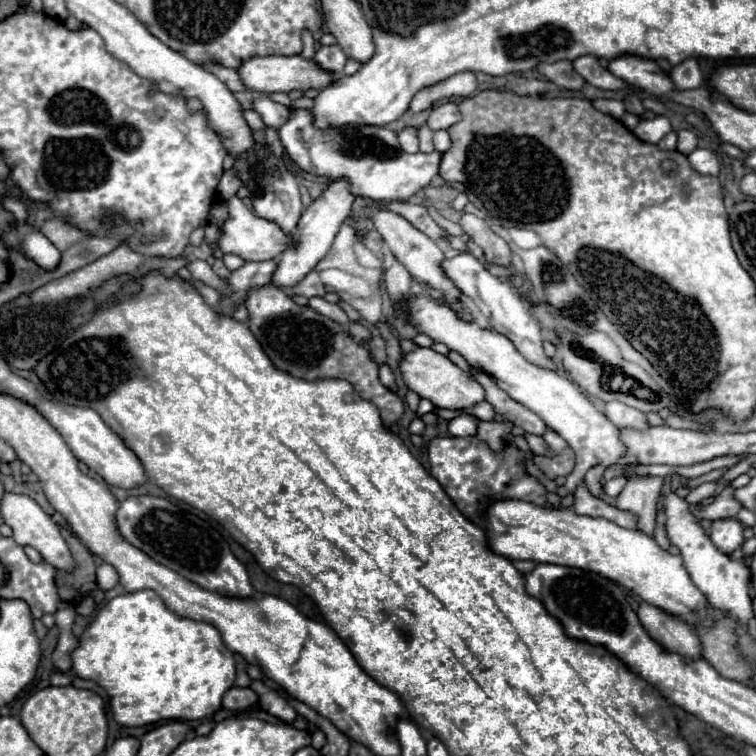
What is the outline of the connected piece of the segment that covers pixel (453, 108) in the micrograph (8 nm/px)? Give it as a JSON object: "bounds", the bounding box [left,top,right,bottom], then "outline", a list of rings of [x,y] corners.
{"bounds":[428,101,462,131],"outline":[[[448,101],[448,103],[438,105],[438,107],[432,109],[432,113],[428,117],[428,125],[430,125],[430,129],[438,131],[438,129],[452,127],[454,123],[458,123],[458,119],[462,119],[462,115],[458,111],[458,105],[452,103],[452,101]]]}

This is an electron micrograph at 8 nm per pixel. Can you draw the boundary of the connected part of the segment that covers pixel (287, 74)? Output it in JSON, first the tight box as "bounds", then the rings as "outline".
{"bounds":[236,55,332,93],"outline":[[[266,55],[266,57],[250,57],[246,61],[242,61],[242,65],[236,69],[236,73],[240,75],[240,81],[244,83],[246,89],[250,91],[258,91],[258,93],[288,93],[292,89],[324,89],[326,85],[332,83],[332,75],[322,71],[314,61],[306,61],[300,55],[294,57],[282,57],[282,55]]]}

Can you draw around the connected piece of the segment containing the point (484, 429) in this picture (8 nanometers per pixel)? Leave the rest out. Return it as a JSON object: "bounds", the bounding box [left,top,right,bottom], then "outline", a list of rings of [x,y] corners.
{"bounds":[478,421,512,451],"outline":[[[480,421],[478,423],[478,437],[490,445],[490,449],[498,451],[502,449],[504,435],[508,435],[512,429],[512,423],[496,423],[496,421]]]}

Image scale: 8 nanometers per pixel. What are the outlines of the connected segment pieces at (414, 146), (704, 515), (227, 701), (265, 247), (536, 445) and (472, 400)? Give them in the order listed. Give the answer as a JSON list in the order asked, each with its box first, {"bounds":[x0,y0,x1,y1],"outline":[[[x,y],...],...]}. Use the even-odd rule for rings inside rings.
[{"bounds":[398,127,418,153],"outline":[[[404,127],[398,133],[398,141],[406,153],[418,153],[418,137],[416,137],[416,127]]]},{"bounds":[690,487,740,521],"outline":[[[726,487],[718,497],[716,497],[716,501],[710,505],[710,507],[706,507],[706,509],[698,509],[696,505],[692,505],[690,507],[690,511],[694,511],[694,517],[696,519],[710,519],[710,521],[714,521],[714,519],[732,519],[732,517],[736,517],[736,513],[740,511],[740,503],[734,499],[734,489],[732,487]]]},{"bounds":[222,687,258,709],"outline":[[[232,687],[222,697],[222,707],[226,709],[246,709],[256,703],[258,703],[258,695],[252,689],[242,689],[242,687]]]},{"bounds":[218,197,294,261],"outline":[[[232,197],[228,201],[228,219],[220,227],[218,239],[218,249],[222,253],[234,253],[244,261],[270,261],[276,259],[282,251],[286,251],[286,247],[290,245],[294,245],[294,237],[290,233],[284,233],[278,223],[254,215],[254,211],[248,209],[238,197]]]},{"bounds":[524,433,550,455],"outline":[[[526,433],[526,435],[524,435],[524,439],[528,441],[528,447],[530,447],[530,451],[532,451],[532,453],[538,453],[538,455],[550,455],[550,451],[548,451],[548,447],[546,447],[546,443],[544,443],[544,439],[542,439],[542,437]]]},{"bounds":[398,349,484,411],"outline":[[[416,349],[412,353],[406,353],[402,357],[398,369],[402,373],[406,387],[424,399],[430,399],[436,407],[462,411],[462,409],[474,407],[484,401],[482,385],[476,379],[472,379],[470,375],[466,375],[460,367],[456,367],[448,357],[444,357],[432,349]]]}]

